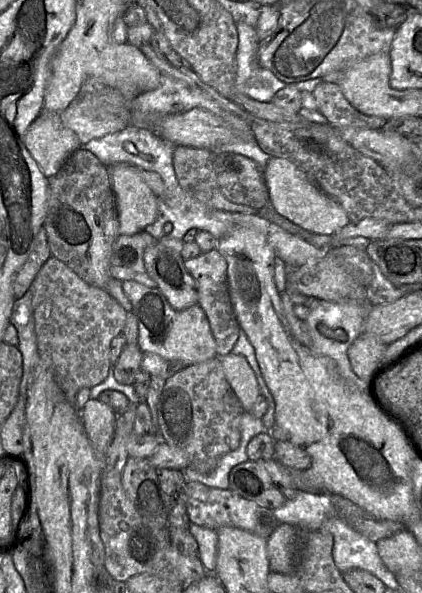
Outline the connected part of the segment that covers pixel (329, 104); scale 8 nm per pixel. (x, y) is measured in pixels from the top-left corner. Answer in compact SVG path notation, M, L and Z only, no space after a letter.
M321 81L312 92L320 113L333 127L382 129L386 120L366 115L356 109L344 96L339 84Z

